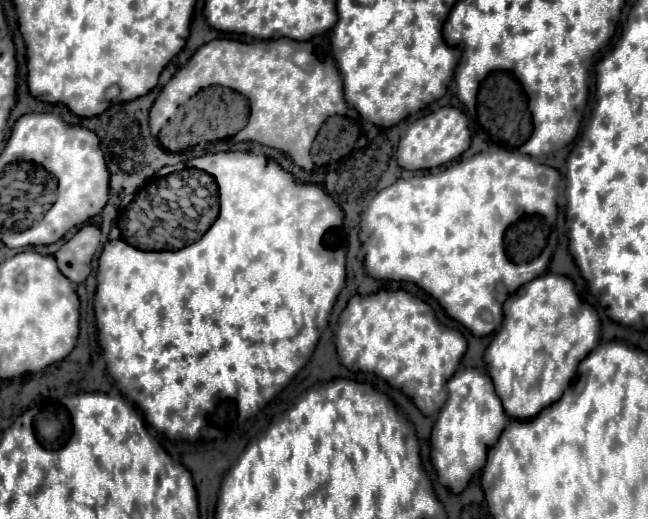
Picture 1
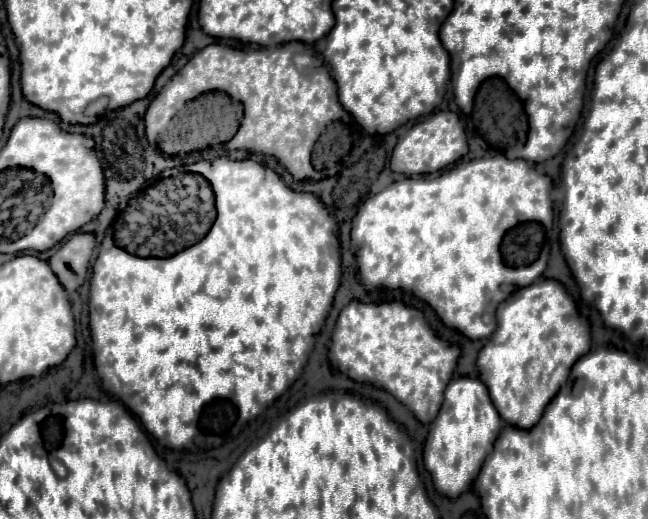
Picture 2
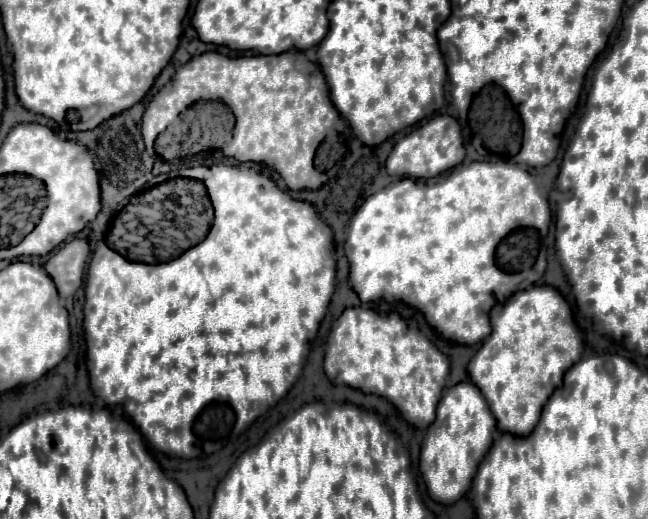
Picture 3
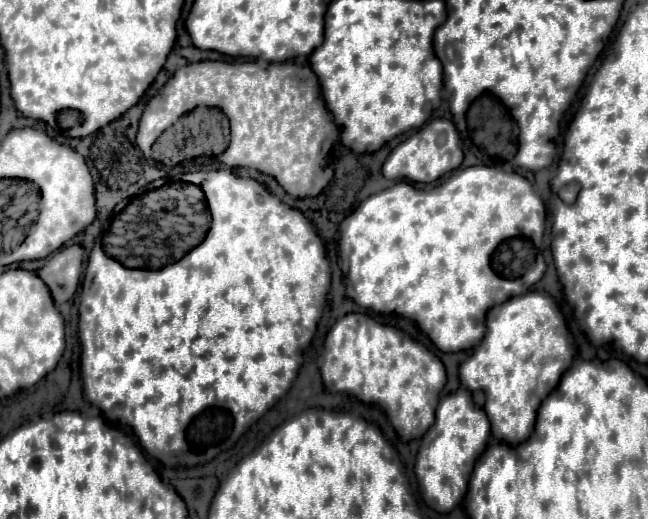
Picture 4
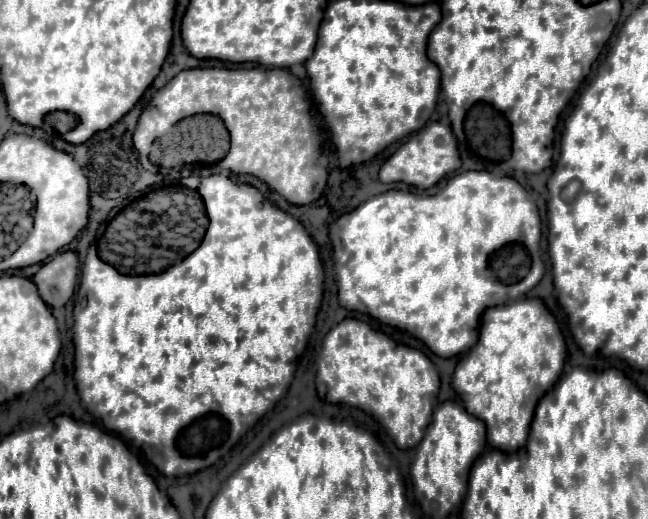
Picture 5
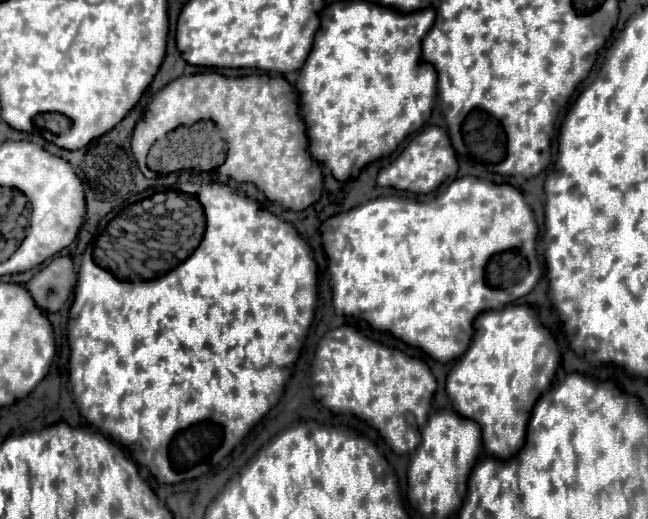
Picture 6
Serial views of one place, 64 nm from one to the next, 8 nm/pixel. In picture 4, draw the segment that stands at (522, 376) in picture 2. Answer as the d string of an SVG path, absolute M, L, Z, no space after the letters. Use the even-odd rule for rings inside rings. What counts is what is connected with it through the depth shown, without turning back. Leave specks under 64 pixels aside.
M528 292L522 296L510 298L500 306L494 306L486 316L486 326L488 326L488 332L484 340L478 344L476 352L460 366L460 382L468 390L472 392L478 390L484 394L486 398L484 408L492 422L492 434L498 440L504 440L506 444L514 446L524 442L530 436L536 422L536 412L544 396L548 396L548 392L556 388L562 372L572 364L576 352L570 344L570 332L568 332L560 306L546 292Z

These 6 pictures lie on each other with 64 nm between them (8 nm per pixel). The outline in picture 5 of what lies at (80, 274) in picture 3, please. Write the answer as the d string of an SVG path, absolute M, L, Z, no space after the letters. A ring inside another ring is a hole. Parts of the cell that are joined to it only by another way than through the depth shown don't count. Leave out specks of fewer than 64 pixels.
M72 250L58 252L34 274L32 280L48 306L64 306L72 298L78 282L78 254Z

